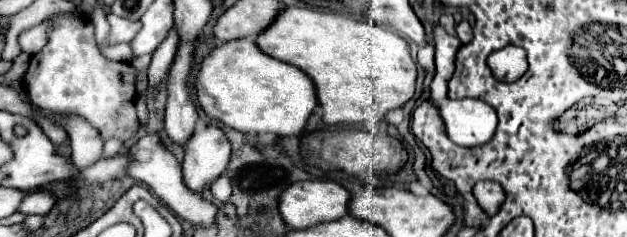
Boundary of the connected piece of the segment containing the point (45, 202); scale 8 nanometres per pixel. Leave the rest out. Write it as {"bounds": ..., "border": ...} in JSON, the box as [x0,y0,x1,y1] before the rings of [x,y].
{"bounds":[20,189,56,215],"border":[[[38,189],[38,191],[32,191],[24,197],[24,201],[20,205],[20,211],[26,213],[26,215],[34,215],[34,213],[46,215],[52,209],[54,203],[56,203],[56,195],[52,191]]]}

